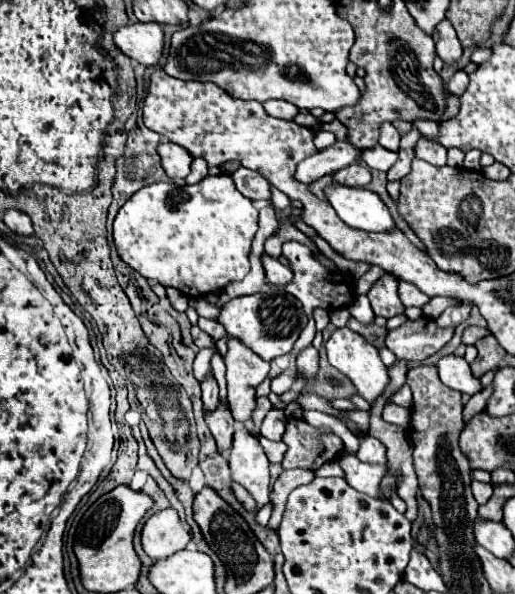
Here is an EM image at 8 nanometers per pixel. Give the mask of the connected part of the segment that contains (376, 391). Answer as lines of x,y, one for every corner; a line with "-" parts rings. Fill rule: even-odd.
348,327
336,329
332,333
332,337
326,341
326,351
328,351
328,361
332,367
336,367
340,373
344,373
358,389
358,393
368,401
374,403
378,399
378,395
384,391
384,387
388,385
390,377
388,377
388,369
382,363
378,351
366,343
358,333
350,331

